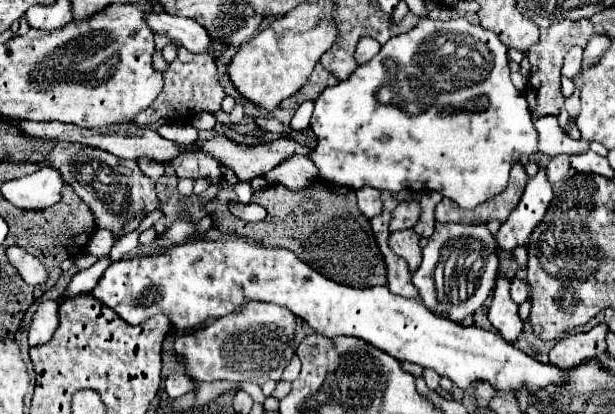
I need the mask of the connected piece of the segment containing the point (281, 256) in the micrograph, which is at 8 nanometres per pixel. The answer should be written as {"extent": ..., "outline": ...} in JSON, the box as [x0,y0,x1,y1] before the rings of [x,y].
{"extent":[90,238,564,392],"outline":[[[228,238],[228,240],[188,240],[186,244],[178,244],[170,248],[170,252],[154,252],[150,256],[136,256],[136,258],[122,258],[112,262],[94,290],[90,292],[96,300],[102,300],[108,308],[112,308],[122,320],[136,326],[146,322],[154,314],[166,314],[166,318],[180,330],[196,328],[210,318],[220,318],[232,312],[236,306],[248,300],[264,300],[286,306],[292,314],[300,316],[310,324],[310,328],[322,336],[356,336],[374,344],[376,348],[384,350],[386,354],[394,356],[396,360],[416,362],[422,368],[432,368],[440,376],[448,376],[458,388],[466,388],[472,382],[486,380],[496,390],[518,390],[520,386],[528,386],[530,392],[564,382],[564,372],[554,368],[554,364],[542,364],[522,350],[514,348],[510,342],[502,340],[498,334],[476,328],[476,326],[462,326],[448,318],[434,316],[424,304],[416,298],[404,298],[392,294],[386,286],[374,288],[350,288],[344,284],[336,284],[334,280],[324,278],[314,268],[304,264],[292,252],[282,248],[266,248],[250,244],[242,238]]]}

